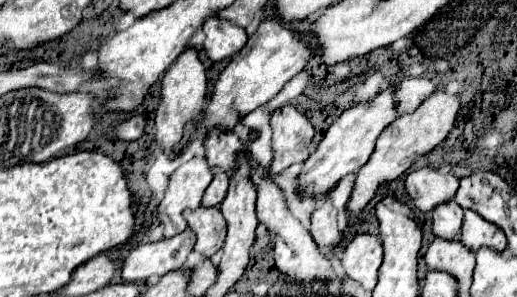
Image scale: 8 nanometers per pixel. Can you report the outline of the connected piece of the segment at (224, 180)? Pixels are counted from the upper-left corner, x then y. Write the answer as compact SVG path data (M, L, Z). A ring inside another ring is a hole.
M218 171L210 183L210 187L206 189L204 193L204 199L202 199L202 205L204 207L214 207L214 205L220 205L222 199L226 197L226 191L228 191L228 183L230 183L230 177L228 173L224 171Z

